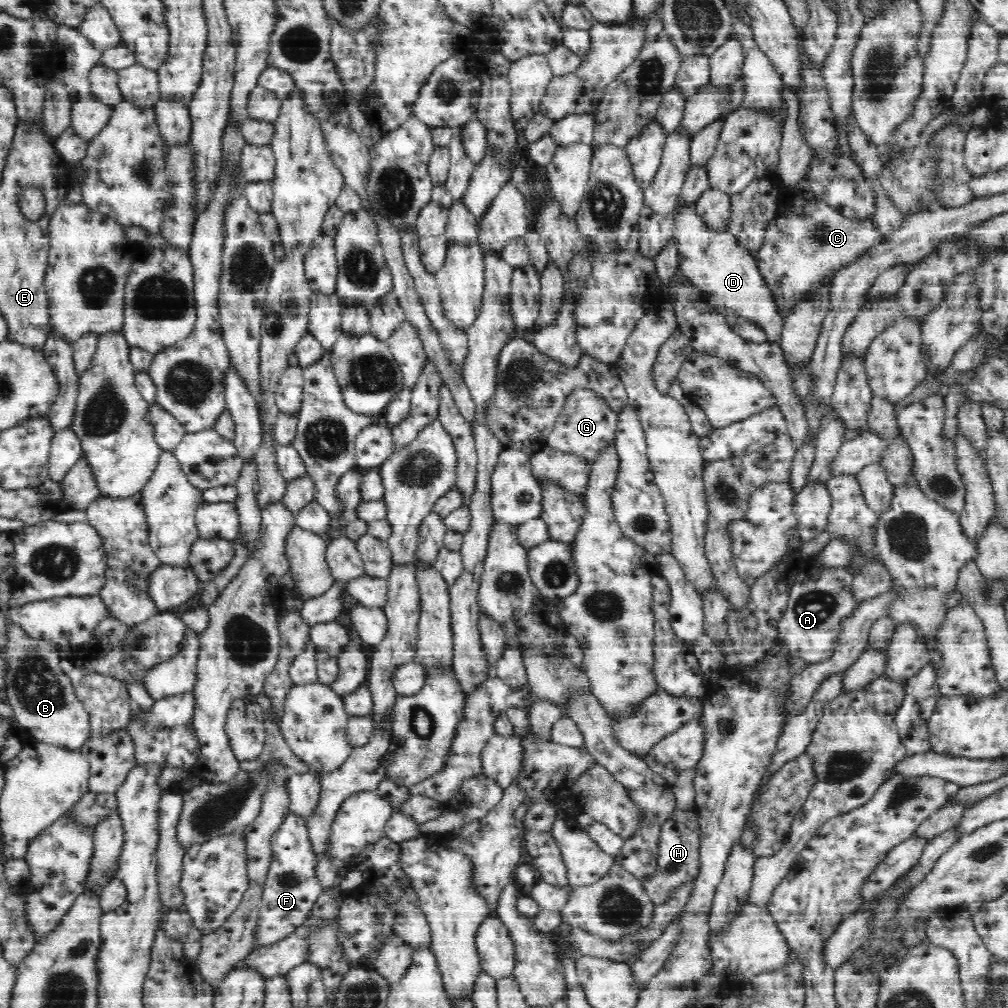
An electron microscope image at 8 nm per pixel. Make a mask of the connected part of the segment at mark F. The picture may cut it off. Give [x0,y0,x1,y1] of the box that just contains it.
[255,811,323,948]

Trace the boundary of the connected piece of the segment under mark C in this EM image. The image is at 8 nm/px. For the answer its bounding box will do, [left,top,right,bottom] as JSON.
[751,199,885,317]

